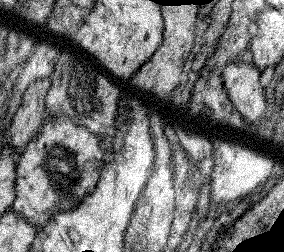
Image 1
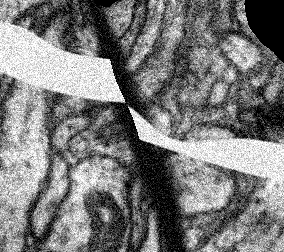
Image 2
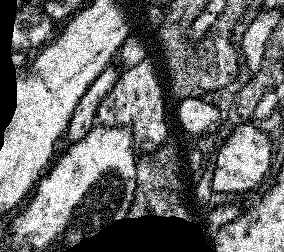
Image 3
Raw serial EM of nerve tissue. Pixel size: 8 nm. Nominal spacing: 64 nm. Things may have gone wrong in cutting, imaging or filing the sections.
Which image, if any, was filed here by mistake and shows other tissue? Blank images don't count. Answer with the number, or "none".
none

